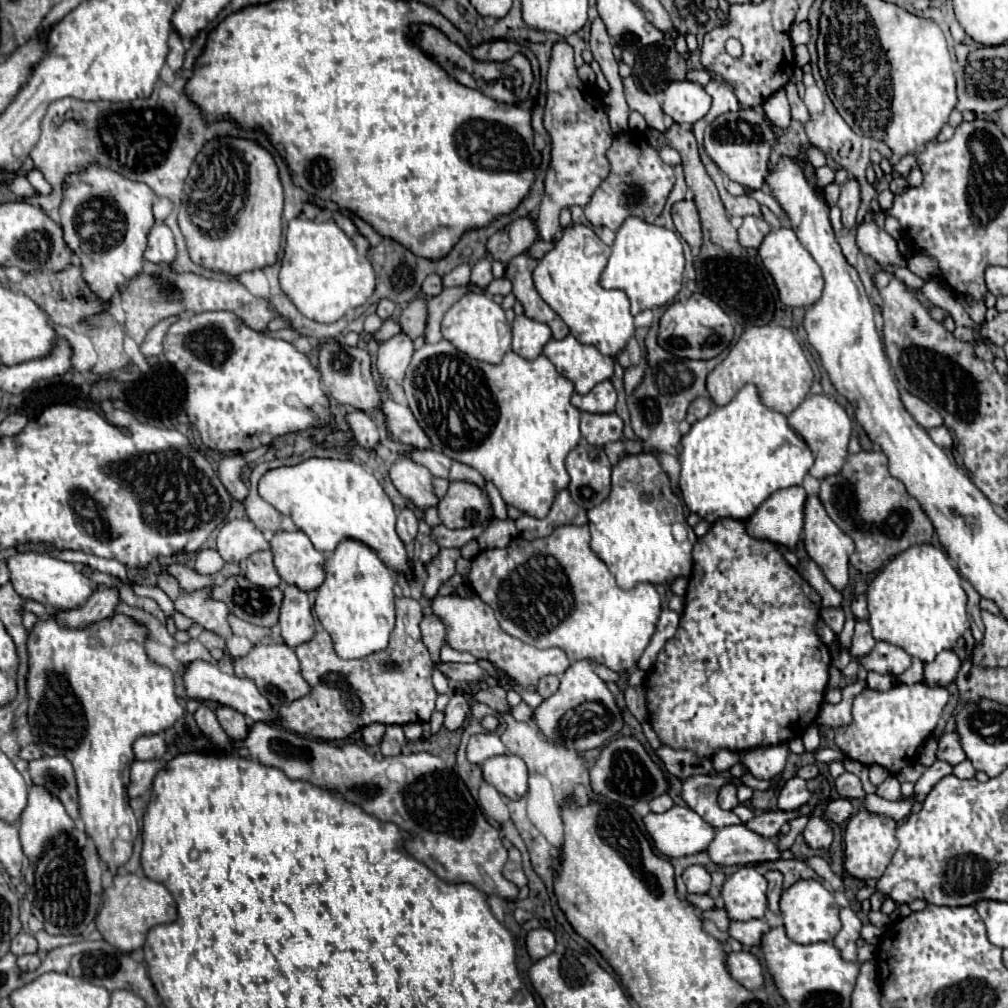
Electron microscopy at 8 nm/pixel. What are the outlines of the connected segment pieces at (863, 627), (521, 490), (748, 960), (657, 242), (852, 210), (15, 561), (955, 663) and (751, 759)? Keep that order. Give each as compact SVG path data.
M856 620L856 632L854 632L854 638L852 638L850 654L854 658L858 658L862 654L868 654L874 648L874 644L876 644L876 640L872 636L870 622L868 620Z
M440 340L438 344L424 344L414 352L402 386L408 398L408 408L432 446L442 450L448 458L476 468L500 490L508 506L514 506L528 516L544 518L556 494L570 484L564 460L580 442L580 410L570 404L574 384L558 374L546 356L526 362L522 356L506 352L504 360L494 366L472 360L458 352L450 342Z
M746 950L728 952L726 954L726 966L728 966L730 976L748 990L758 990L764 982L760 962L756 960L754 954L750 954Z
M628 218L616 232L612 254L606 270L602 272L600 284L606 290L624 290L632 304L632 314L654 306L670 304L682 288L684 272L684 250L680 238L662 226L642 222L640 218Z
M848 180L842 188L840 194L840 202L838 202L840 210L842 210L842 224L846 230L850 230L856 224L856 212L860 206L860 190L858 190L858 182Z
M38 552L12 554L8 558L8 568L10 568L10 582L14 590L22 594L22 598L36 600L50 610L72 610L84 606L94 592L90 578L84 576L78 570L78 566L64 560L56 560L48 554L38 554Z
M944 650L938 658L930 664L924 664L924 684L926 686L948 686L956 680L960 670L960 658L952 650Z
M788 744L754 748L748 752L740 752L740 760L746 764L750 774L758 780L772 780L782 772L788 756Z

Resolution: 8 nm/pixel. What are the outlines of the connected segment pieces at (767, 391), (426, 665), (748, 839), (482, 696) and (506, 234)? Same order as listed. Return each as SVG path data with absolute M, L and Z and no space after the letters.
M750 326L738 338L730 354L708 374L706 390L716 406L724 406L744 384L754 384L762 398L762 404L790 416L808 396L812 386L812 368L796 340L796 336L784 326Z
M396 598L396 626L392 630L388 648L382 652L370 654L366 658L360 658L360 660L338 658L330 636L324 630L316 632L310 642L296 648L302 676L310 684L310 694L290 702L288 706L276 708L276 718L272 720L272 724L286 728L290 732L310 734L314 738L334 742L334 740L344 740L352 732L356 732L368 724L374 724L374 722L400 724L400 726L410 724L410 722L430 722L438 694L432 686L432 660L430 660L430 654L420 636L420 628L418 628L420 620L422 620L422 606L418 600Z
M744 824L718 828L706 852L718 866L746 866L780 858L774 840L754 834Z
M496 686L496 688L480 688L476 692L470 692L470 696L472 696L472 700L486 704L486 706L490 706L492 710L496 710L500 714L504 714L510 708L508 702L506 702L506 690L502 686Z
M518 218L512 224L508 224L506 228L498 230L486 242L486 250L494 260L508 264L514 256L528 250L536 238L538 238L538 234L534 230L534 220Z

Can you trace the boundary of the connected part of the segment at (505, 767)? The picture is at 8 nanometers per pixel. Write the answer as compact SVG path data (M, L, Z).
M514 754L488 758L482 764L482 772L484 772L484 780L510 800L522 798L528 790L526 762Z

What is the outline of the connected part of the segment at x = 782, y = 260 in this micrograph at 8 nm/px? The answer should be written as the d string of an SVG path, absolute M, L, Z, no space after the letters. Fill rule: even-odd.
M776 228L776 230L770 230L760 248L758 248L758 256L764 264L764 268L772 274L774 282L776 282L776 288L780 292L780 300L786 304L786 306L812 306L820 294L822 294L822 272L818 268L818 264L814 262L814 258L810 256L810 252L800 244L796 232L792 228Z

